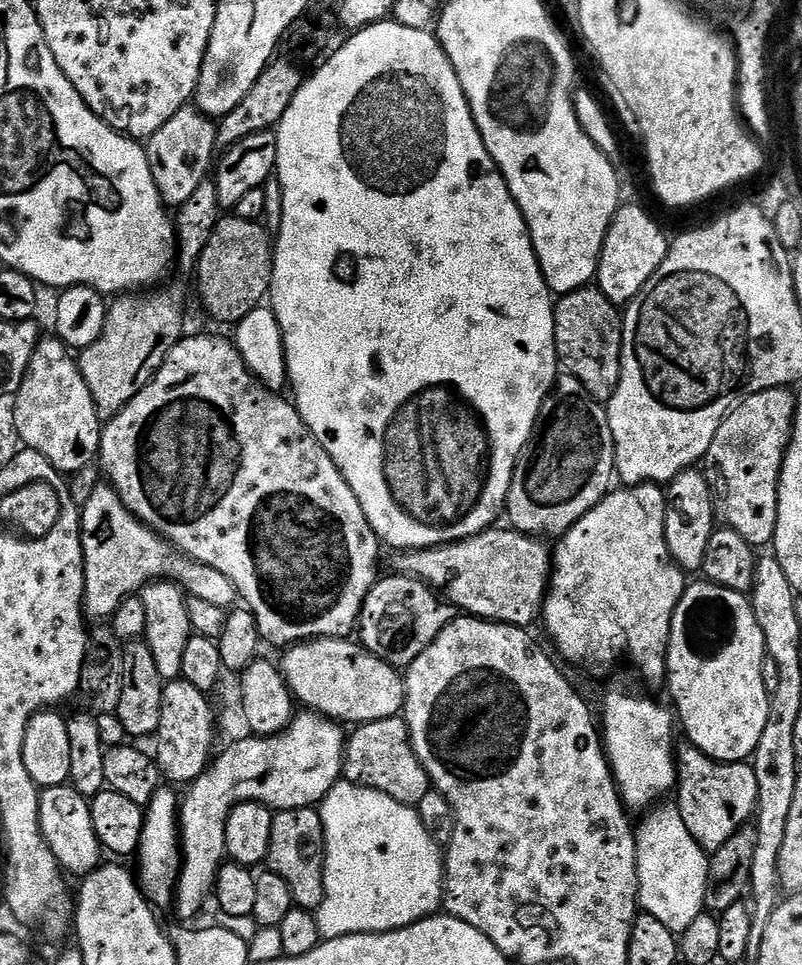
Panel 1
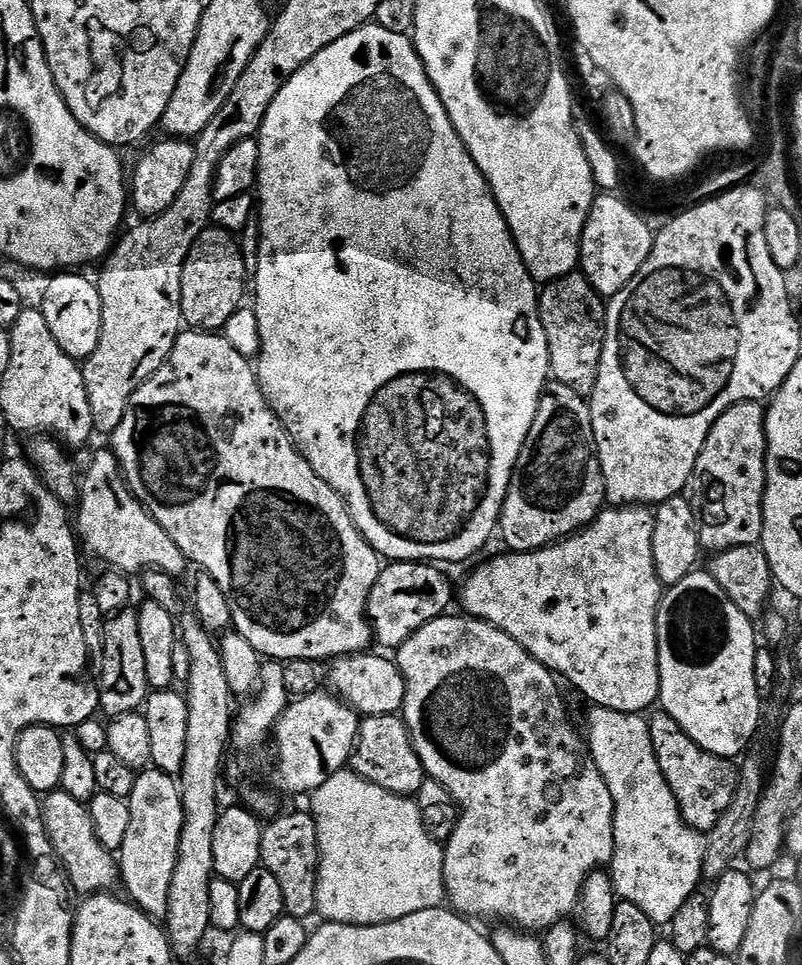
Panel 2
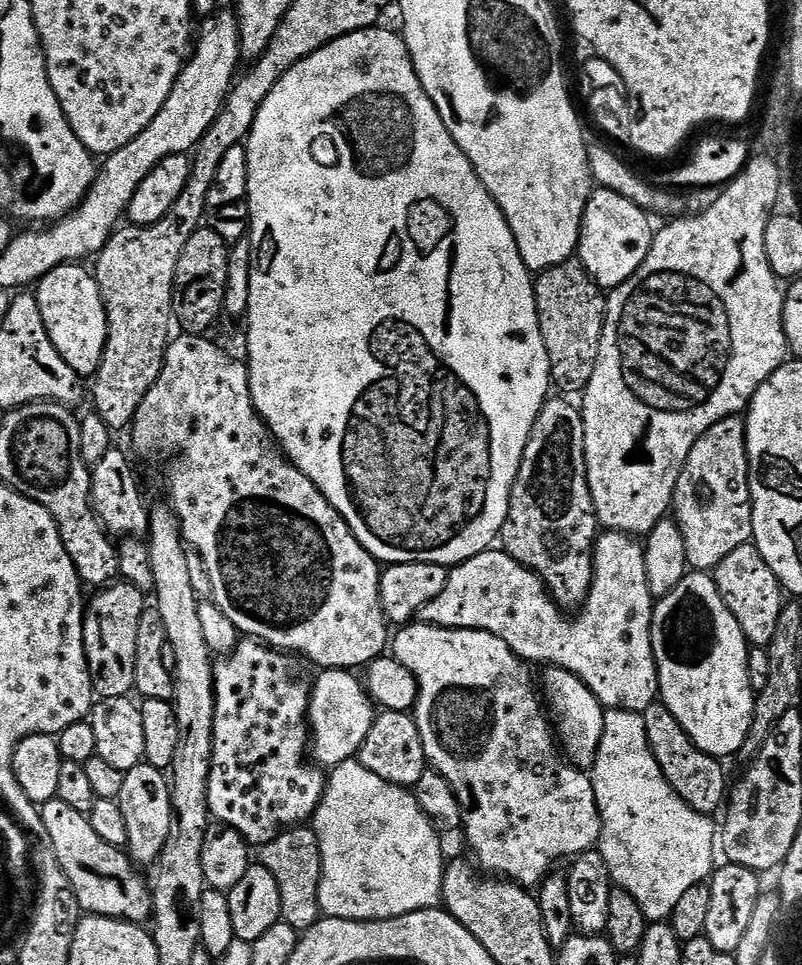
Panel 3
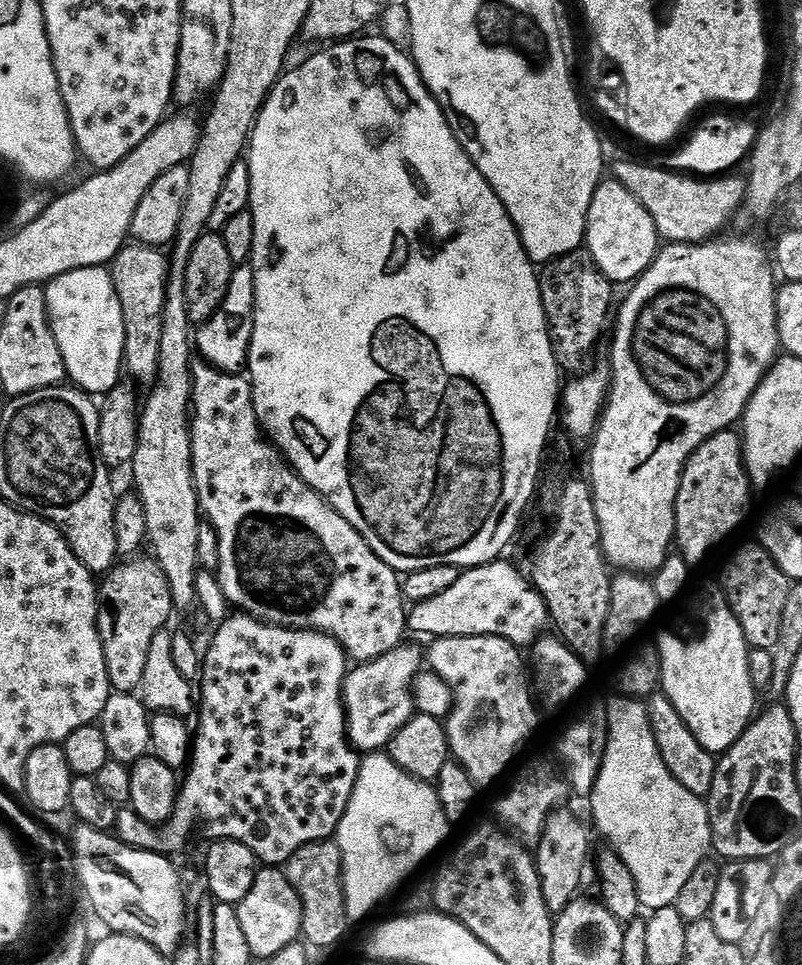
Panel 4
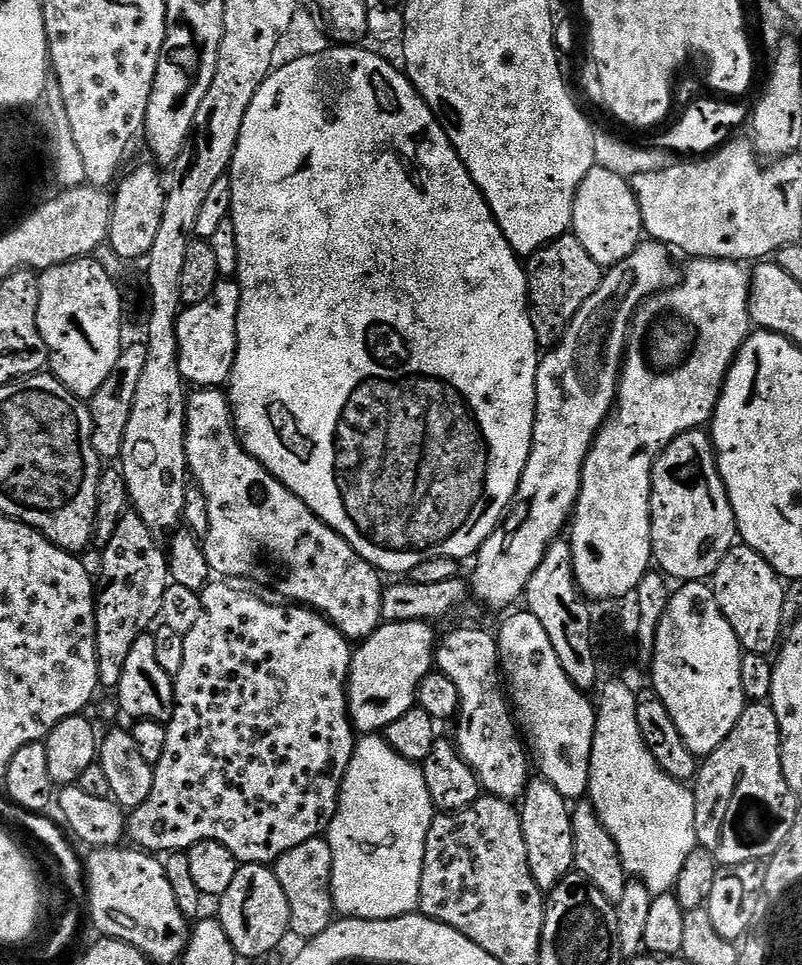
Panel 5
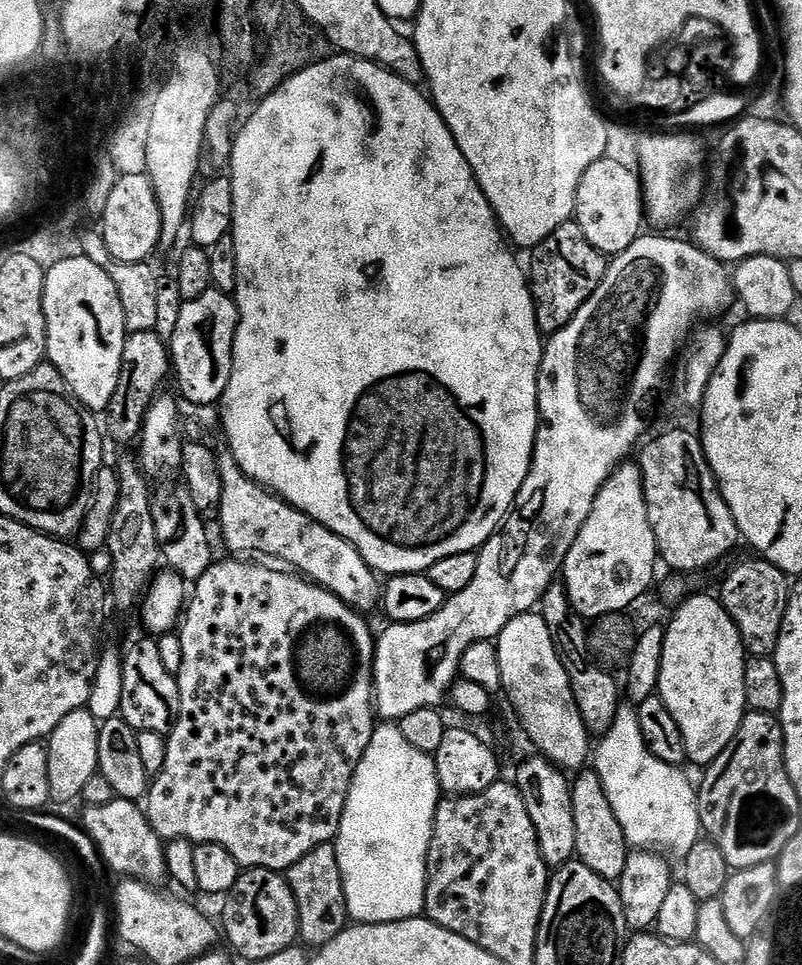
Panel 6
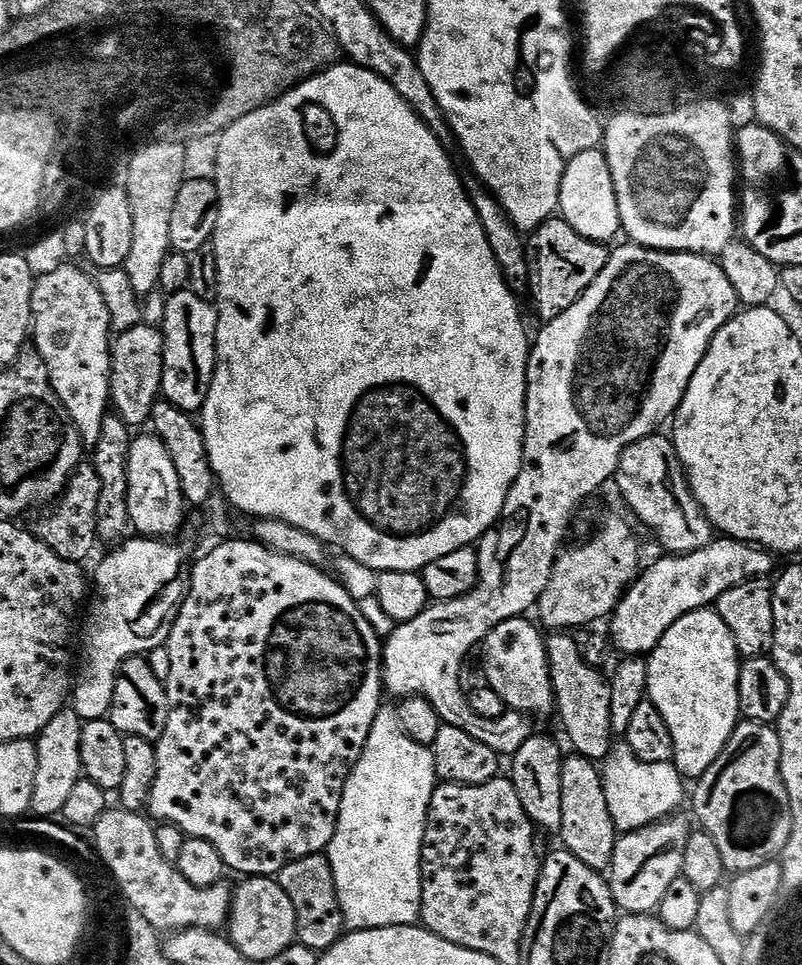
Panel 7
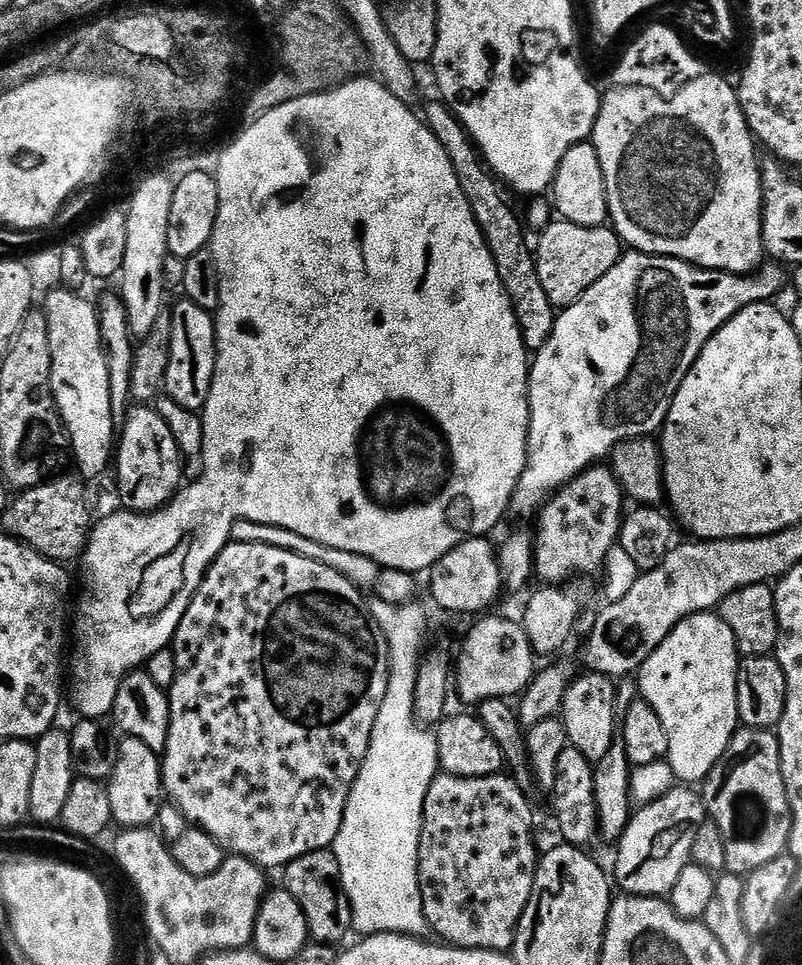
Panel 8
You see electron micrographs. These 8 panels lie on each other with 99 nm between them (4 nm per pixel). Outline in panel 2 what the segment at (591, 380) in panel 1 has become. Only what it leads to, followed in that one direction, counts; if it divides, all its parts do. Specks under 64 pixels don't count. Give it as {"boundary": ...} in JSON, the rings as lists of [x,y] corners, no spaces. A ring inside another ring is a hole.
{"boundary":[[[583,274],[563,276],[560,280],[554,280],[543,285],[539,293],[540,317],[542,318],[542,330],[546,330],[546,342],[548,343],[548,366],[550,376],[561,388],[569,388],[579,396],[591,397],[598,370],[602,362],[602,350],[604,349],[604,333],[606,331],[606,300],[597,294],[594,286]]]}

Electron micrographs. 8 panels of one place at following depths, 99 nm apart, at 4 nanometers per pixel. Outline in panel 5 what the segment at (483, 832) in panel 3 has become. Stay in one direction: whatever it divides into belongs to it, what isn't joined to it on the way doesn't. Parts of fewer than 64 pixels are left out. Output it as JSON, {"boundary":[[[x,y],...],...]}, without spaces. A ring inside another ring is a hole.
{"boundary":[[[460,628],[445,640],[443,637],[435,653],[435,663],[460,691],[464,716],[458,739],[460,755],[476,772],[485,793],[500,796],[503,800],[519,801],[530,783],[530,752],[502,683],[497,637],[480,628]]]}

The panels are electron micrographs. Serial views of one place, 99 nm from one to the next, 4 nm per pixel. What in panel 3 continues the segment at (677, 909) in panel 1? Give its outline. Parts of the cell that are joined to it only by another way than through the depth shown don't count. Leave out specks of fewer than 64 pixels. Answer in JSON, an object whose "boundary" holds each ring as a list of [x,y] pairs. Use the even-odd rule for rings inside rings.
{"boundary":[[[617,708],[607,709],[604,713],[604,733],[596,762],[590,769],[594,794],[600,810],[600,821],[604,828],[600,832],[598,851],[606,860],[606,866],[612,875],[613,885],[628,892],[638,902],[649,922],[664,922],[669,919],[682,899],[682,894],[690,886],[703,884],[713,875],[718,852],[718,828],[712,825],[713,817],[696,812],[666,782],[662,766],[650,750],[646,738],[646,722],[638,712],[627,712]]]}

